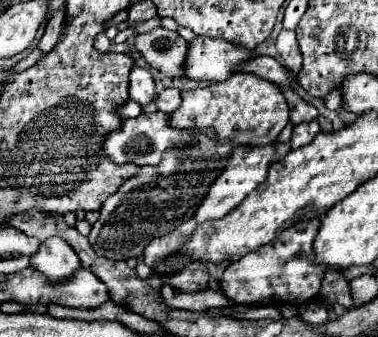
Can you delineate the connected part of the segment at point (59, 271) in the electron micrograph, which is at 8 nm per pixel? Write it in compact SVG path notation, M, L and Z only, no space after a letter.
M53 237L41 243L39 253L31 257L31 267L47 277L47 281L57 285L67 281L67 277L73 277L81 269L81 261L63 239Z

